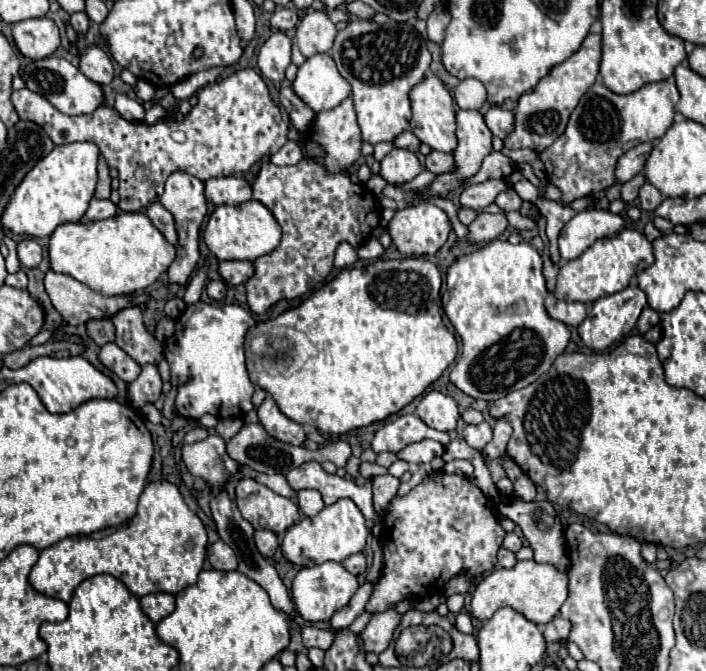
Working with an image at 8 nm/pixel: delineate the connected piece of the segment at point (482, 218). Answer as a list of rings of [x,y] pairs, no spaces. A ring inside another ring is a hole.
[[[503,212],[499,214],[479,214],[475,222],[469,226],[469,242],[483,242],[483,240],[495,240],[507,230],[507,218]]]

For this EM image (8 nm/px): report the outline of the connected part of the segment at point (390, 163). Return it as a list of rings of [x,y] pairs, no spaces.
[[[393,148],[383,160],[381,160],[381,176],[391,182],[391,184],[403,184],[403,182],[411,182],[419,172],[421,172],[421,164],[419,158],[409,152],[409,150],[401,150],[401,148]]]

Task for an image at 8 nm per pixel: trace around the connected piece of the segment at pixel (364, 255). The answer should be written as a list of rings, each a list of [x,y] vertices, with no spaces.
[[[369,238],[369,242],[359,246],[357,252],[359,252],[361,260],[375,260],[375,258],[379,258],[385,252],[385,248],[381,246],[381,242],[377,238]]]

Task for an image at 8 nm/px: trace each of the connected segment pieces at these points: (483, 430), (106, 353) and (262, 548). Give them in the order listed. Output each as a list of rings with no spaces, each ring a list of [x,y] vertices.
[[[481,422],[481,424],[477,424],[477,426],[465,426],[463,438],[467,440],[469,446],[481,450],[481,448],[485,448],[485,446],[491,442],[493,430],[491,430],[491,426],[489,426],[487,422]]]
[[[109,342],[99,350],[99,360],[105,368],[115,372],[125,384],[133,382],[141,372],[141,366],[127,352],[123,352],[115,342]]]
[[[257,530],[257,532],[255,532],[255,542],[257,542],[259,552],[261,552],[265,558],[271,558],[271,556],[275,554],[275,548],[279,546],[277,534],[271,532],[271,530]]]

